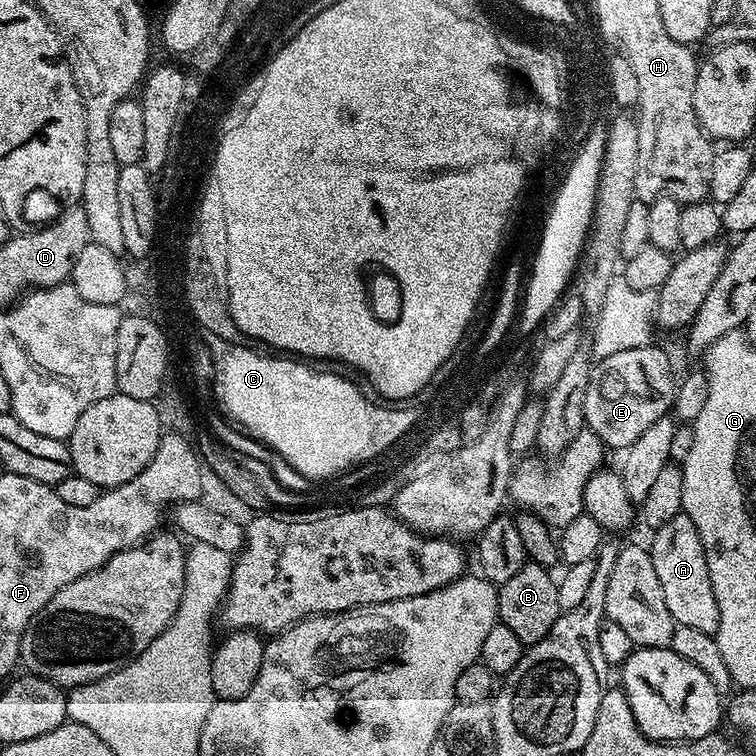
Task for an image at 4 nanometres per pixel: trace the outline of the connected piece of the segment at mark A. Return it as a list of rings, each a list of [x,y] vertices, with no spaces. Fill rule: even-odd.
[[[686,515],[675,516],[666,526],[651,533],[650,551],[658,582],[666,598],[666,607],[676,625],[702,630],[702,634],[715,636],[718,630],[718,598],[714,598],[714,582],[710,582],[710,566],[706,566],[706,550],[702,538],[698,538],[698,526]]]

